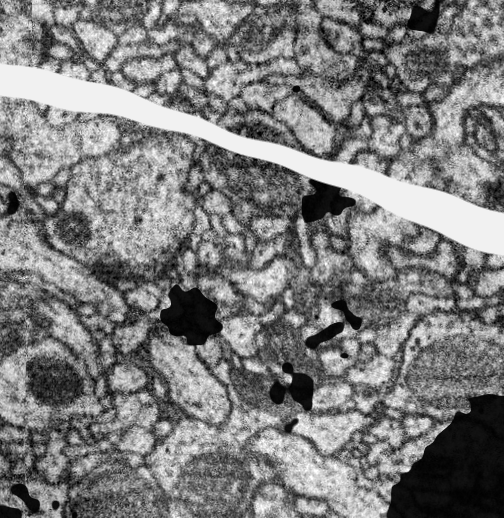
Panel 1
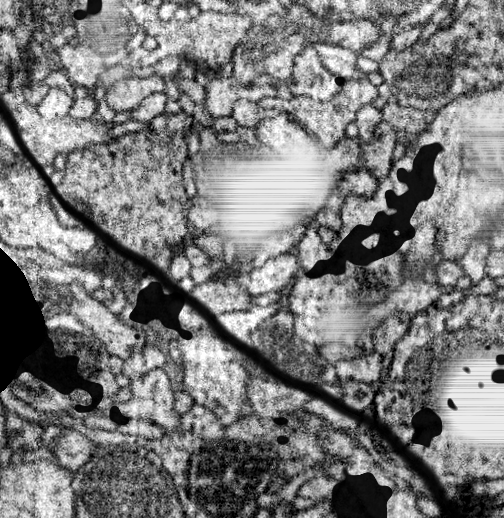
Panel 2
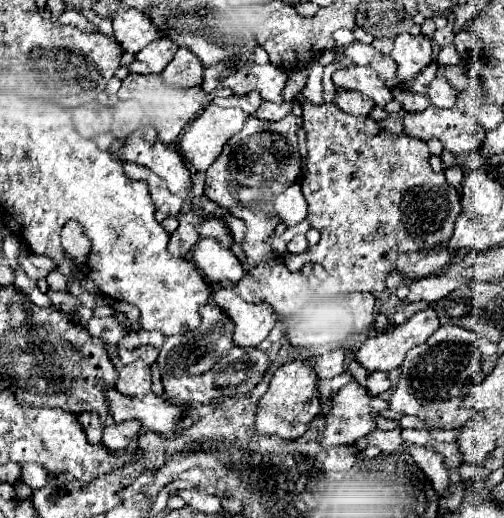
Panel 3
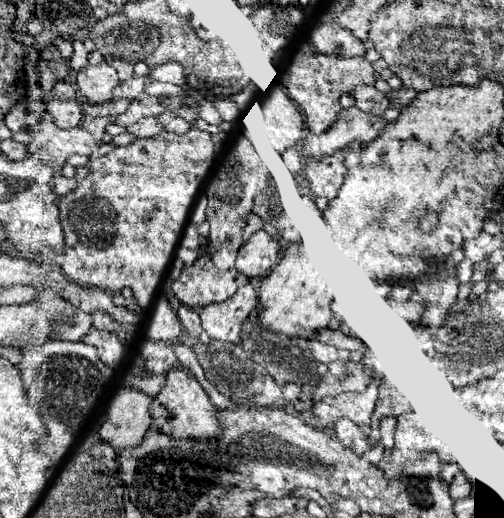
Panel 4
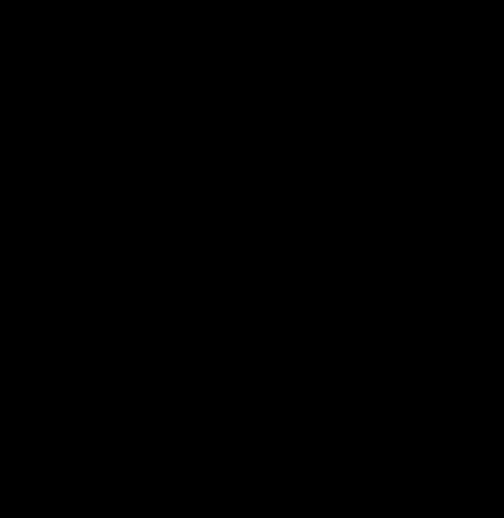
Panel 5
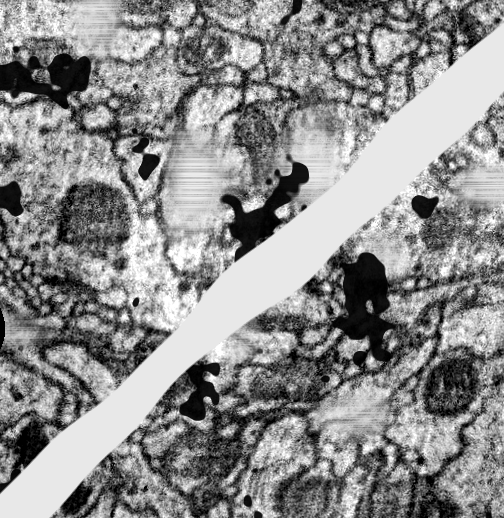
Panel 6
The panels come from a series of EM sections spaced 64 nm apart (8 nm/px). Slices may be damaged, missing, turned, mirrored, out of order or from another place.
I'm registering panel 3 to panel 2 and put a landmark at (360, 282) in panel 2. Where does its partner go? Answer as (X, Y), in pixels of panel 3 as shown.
(135, 273)

